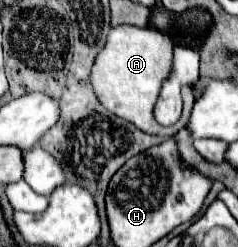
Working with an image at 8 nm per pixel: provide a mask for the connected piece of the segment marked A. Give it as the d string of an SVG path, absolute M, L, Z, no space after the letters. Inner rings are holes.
M130 24L116 26L108 34L108 42L104 50L98 54L92 68L94 92L110 112L120 114L120 118L126 118L140 130L158 136L174 136L178 130L188 126L196 98L192 94L192 86L182 86L182 100L184 100L182 118L174 126L160 126L156 122L154 106L164 86L164 80L168 80L168 76L172 74L172 58L174 58L174 42L168 34L154 28L138 28Z

